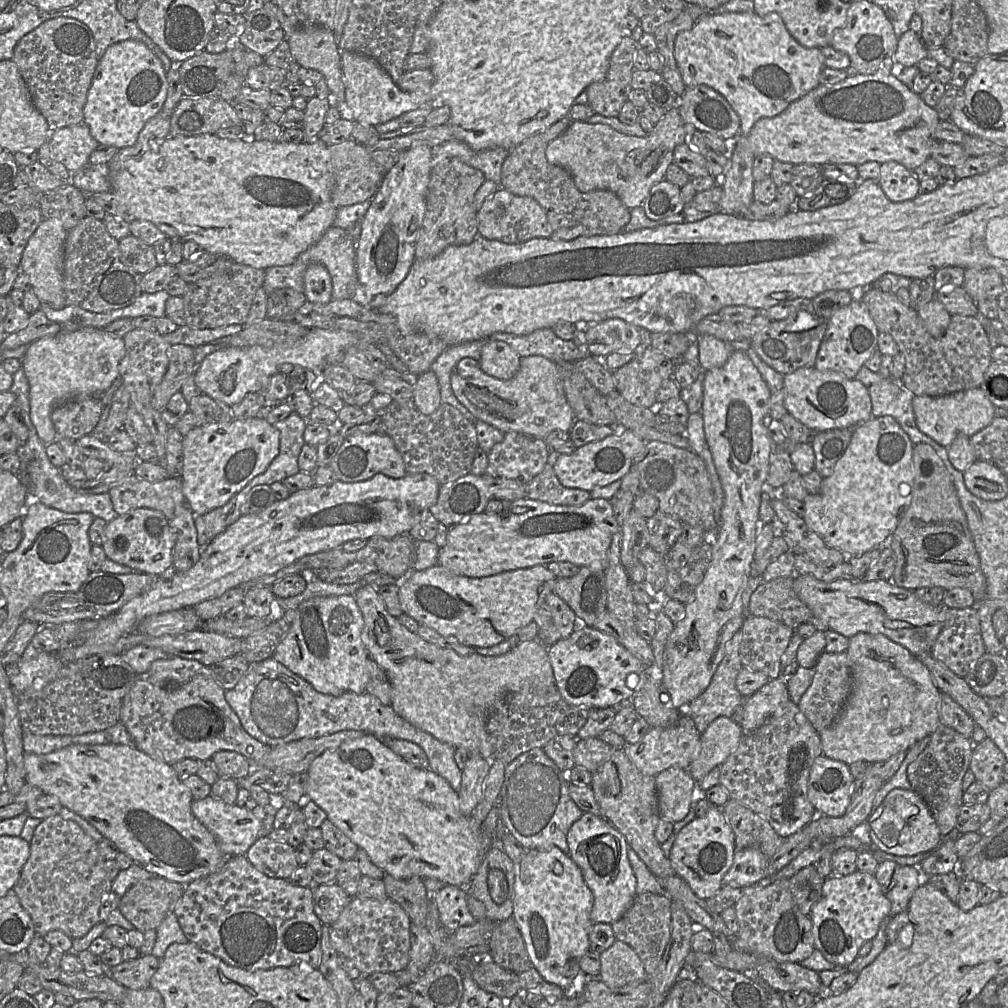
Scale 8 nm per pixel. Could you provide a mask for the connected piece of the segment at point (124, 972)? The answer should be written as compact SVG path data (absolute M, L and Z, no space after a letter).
M152 954L140 955L133 960L122 961L116 966L105 967L106 976L127 989L143 990L150 988L150 980L159 964L160 959Z

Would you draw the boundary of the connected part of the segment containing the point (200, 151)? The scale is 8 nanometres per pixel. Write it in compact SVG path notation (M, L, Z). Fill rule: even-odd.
M198 135L192 137L168 137L165 142L160 146L156 152L147 152L139 160L131 162L129 166L122 168L118 171L111 172L111 191L113 191L121 204L124 204L128 210L128 214L135 217L135 219L148 220L153 222L161 231L163 231L168 237L174 240L181 241L194 241L200 244L205 251L211 252L213 254L220 254L226 257L233 259L234 261L242 264L249 265L256 269L267 269L273 266L286 266L292 264L295 259L307 250L312 244L317 242L323 233L330 228L335 220L337 214L337 208L333 205L331 199L331 190L332 190L332 172L331 172L331 163L330 163L330 153L328 146L319 139L316 139L311 143L271 143L271 142L258 142L255 140L245 139L245 141L230 141L227 139L218 138L216 135Z

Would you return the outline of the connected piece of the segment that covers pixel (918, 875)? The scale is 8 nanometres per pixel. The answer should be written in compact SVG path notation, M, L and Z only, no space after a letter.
M901 866L896 884L886 892L891 902L891 916L908 909L915 890L924 882L920 867Z

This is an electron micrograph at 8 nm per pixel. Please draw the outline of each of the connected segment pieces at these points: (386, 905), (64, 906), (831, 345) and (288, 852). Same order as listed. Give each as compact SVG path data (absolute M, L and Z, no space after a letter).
M355 896L330 925L330 940L338 954L351 959L363 975L396 973L407 969L410 960L410 925L405 910L391 898L375 900Z
M57 814L40 822L29 844L29 858L13 889L22 907L30 916L36 935L43 937L49 931L59 930L71 939L85 936L94 925L100 922L99 910L104 899L111 892L112 885L105 870L105 860L99 852L98 843L77 823Z
M858 298L836 310L827 320L827 328L821 341L815 368L819 371L835 371L847 379L855 379L859 369L877 349L879 330L866 305Z
M269 836L258 838L245 854L248 861L263 874L277 879L289 879L294 871L300 866L294 847L288 842L278 842Z

